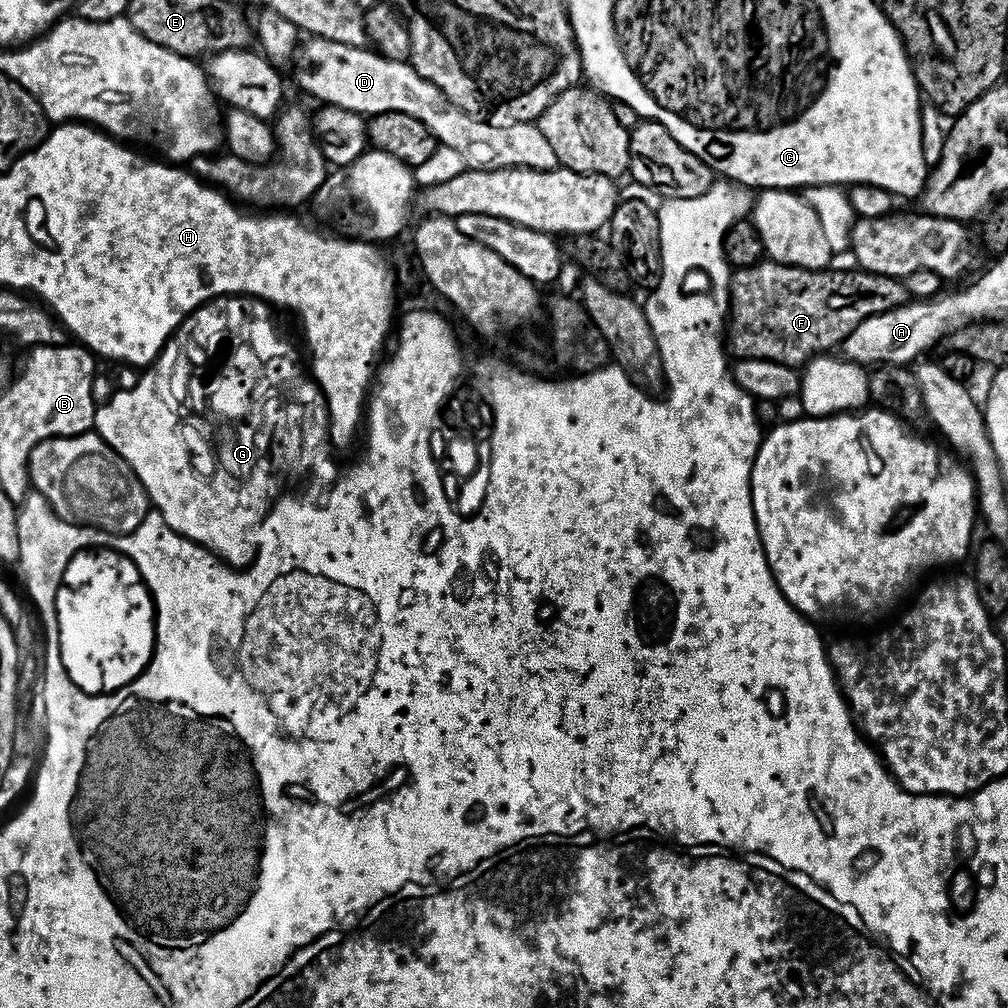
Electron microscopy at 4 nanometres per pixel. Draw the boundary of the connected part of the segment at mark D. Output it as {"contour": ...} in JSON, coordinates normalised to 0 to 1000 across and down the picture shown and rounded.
{"contour":[[[312,36],[303,39],[302,44],[302,64],[298,67],[298,83],[310,95],[314,95],[317,101],[321,103],[330,103],[331,105],[339,105],[343,109],[351,109],[358,113],[372,113],[375,111],[398,111],[399,113],[407,113],[411,117],[415,117],[415,121],[419,121],[422,125],[433,134],[434,140],[438,144],[452,149],[454,153],[460,158],[461,164],[465,168],[495,168],[495,167],[528,167],[530,170],[546,170],[553,166],[554,160],[550,149],[546,145],[546,141],[542,141],[542,133],[538,133],[538,129],[531,122],[528,123],[508,123],[512,121],[504,121],[504,124],[499,127],[496,123],[483,123],[480,119],[471,119],[471,114],[468,111],[460,111],[453,103],[447,101],[438,94],[435,89],[435,85],[431,85],[427,81],[423,81],[423,77],[419,77],[412,69],[409,68],[408,63],[399,60],[388,60],[382,56],[378,56],[376,52],[370,50],[368,47],[362,46],[359,48],[352,48],[351,46],[339,46],[339,42],[331,42],[330,40],[321,40],[317,36]]]}

